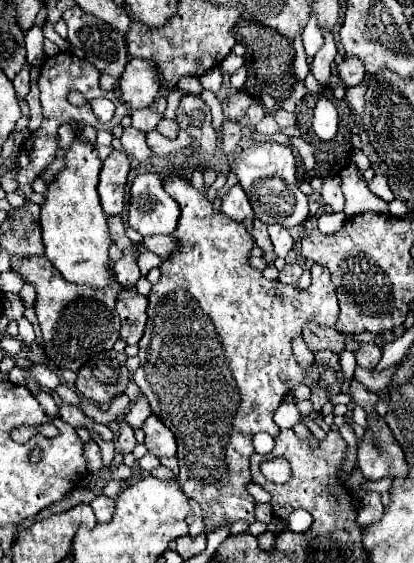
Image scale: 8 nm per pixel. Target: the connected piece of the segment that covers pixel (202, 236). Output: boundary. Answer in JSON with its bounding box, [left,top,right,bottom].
[134,172,340,530]

